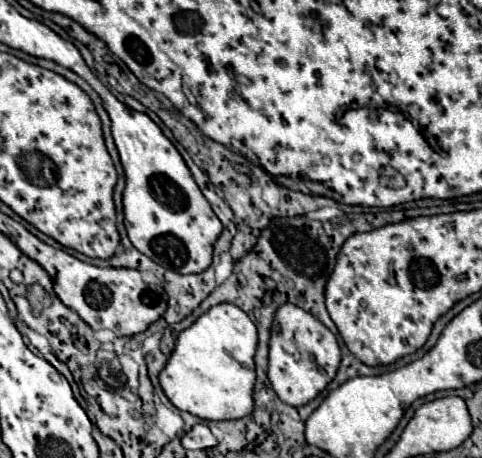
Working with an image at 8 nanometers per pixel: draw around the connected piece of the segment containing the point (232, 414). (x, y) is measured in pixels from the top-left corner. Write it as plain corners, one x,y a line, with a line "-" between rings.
212,306
188,330
180,332
176,348
158,376
160,386
178,410
190,412
202,420
244,418
252,412
256,344
256,326
238,306

